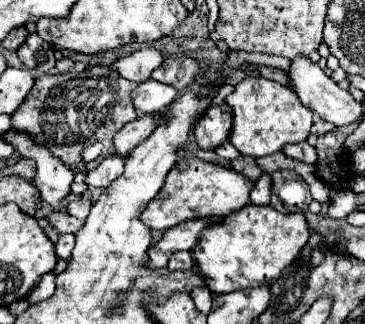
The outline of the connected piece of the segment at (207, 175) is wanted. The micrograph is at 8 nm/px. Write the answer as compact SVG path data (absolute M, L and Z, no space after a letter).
M187 158L187 160L177 160L175 168L167 174L167 180L155 200L147 204L147 208L141 212L141 220L147 228L151 230L169 230L185 220L193 218L223 218L229 216L231 212L247 206L249 192L253 190L253 182L235 172L233 168L209 164L199 158Z

